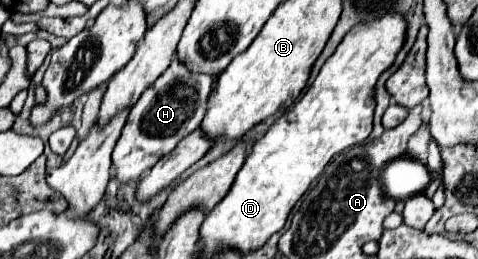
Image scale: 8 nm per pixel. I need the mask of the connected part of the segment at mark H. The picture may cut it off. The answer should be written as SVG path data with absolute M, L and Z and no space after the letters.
M173 58L171 66L141 94L129 112L123 134L113 150L115 176L121 182L141 178L145 170L151 170L167 152L171 152L187 134L191 134L205 116L211 88L211 76L193 74L183 64L179 64L179 58Z

